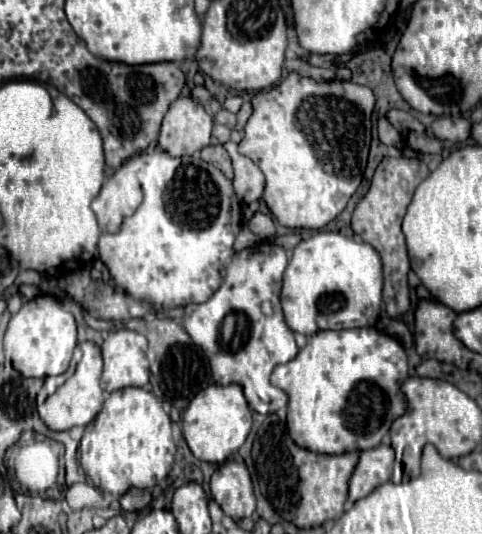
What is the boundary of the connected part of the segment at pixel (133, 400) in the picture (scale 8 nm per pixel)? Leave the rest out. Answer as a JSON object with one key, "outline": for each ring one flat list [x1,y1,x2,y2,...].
{"outline":[[126,387,108,395,98,417,86,425,78,451,84,473,104,493,122,497,130,487,148,489,164,479,174,465,172,421,154,393,142,387]]}

